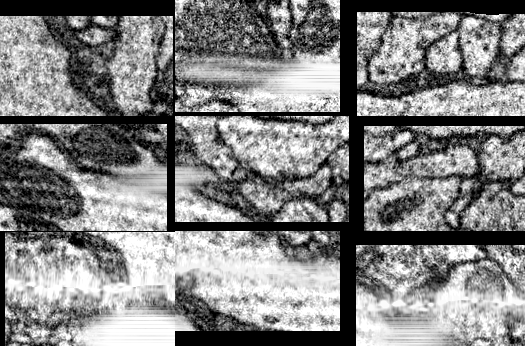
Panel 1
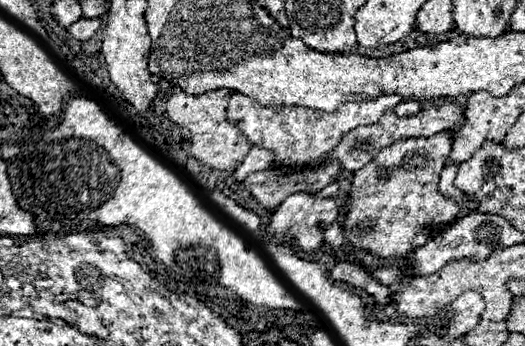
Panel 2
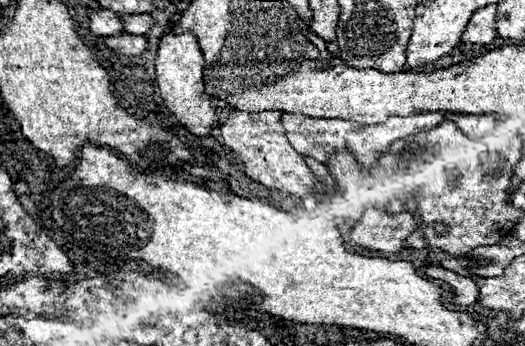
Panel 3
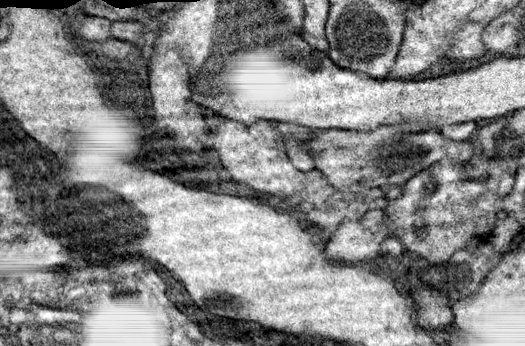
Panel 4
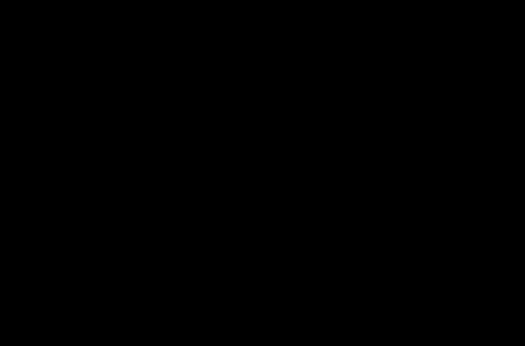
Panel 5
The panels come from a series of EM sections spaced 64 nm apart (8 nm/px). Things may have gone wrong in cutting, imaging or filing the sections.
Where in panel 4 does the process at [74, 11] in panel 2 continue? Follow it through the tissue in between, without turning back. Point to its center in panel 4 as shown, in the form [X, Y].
[94, 29]

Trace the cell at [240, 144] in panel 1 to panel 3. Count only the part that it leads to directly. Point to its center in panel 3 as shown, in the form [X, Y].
[314, 137]

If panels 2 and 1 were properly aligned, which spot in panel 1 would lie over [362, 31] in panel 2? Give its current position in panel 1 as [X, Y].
[372, 73]

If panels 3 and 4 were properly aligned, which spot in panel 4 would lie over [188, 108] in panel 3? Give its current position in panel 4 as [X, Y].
[177, 114]

